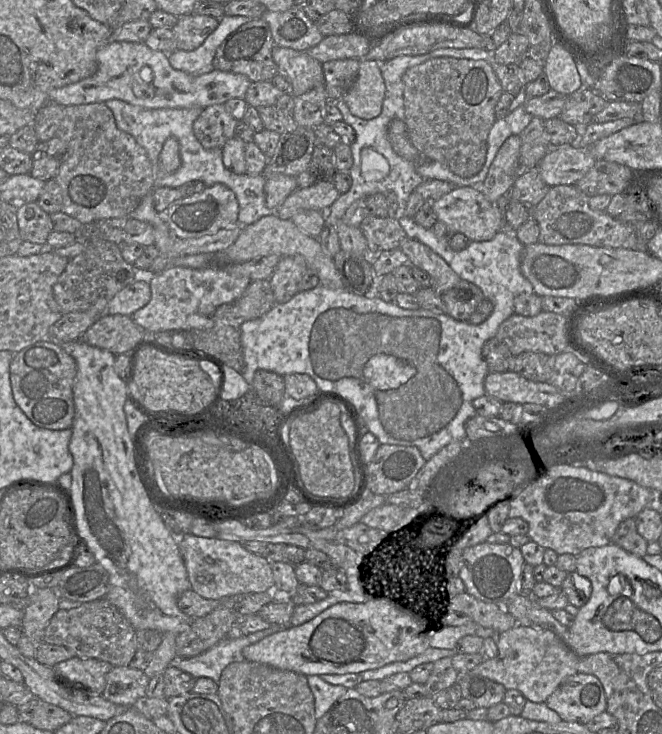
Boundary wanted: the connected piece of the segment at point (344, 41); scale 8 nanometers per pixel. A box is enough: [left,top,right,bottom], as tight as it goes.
[307,32,372,63]

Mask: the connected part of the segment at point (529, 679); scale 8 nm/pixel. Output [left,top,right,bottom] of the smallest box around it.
[466,626,578,703]

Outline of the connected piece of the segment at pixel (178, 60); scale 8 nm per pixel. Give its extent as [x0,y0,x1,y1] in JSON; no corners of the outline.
[168,15,250,76]

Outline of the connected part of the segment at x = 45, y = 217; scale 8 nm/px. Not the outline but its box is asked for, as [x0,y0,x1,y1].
[17,201,53,244]

